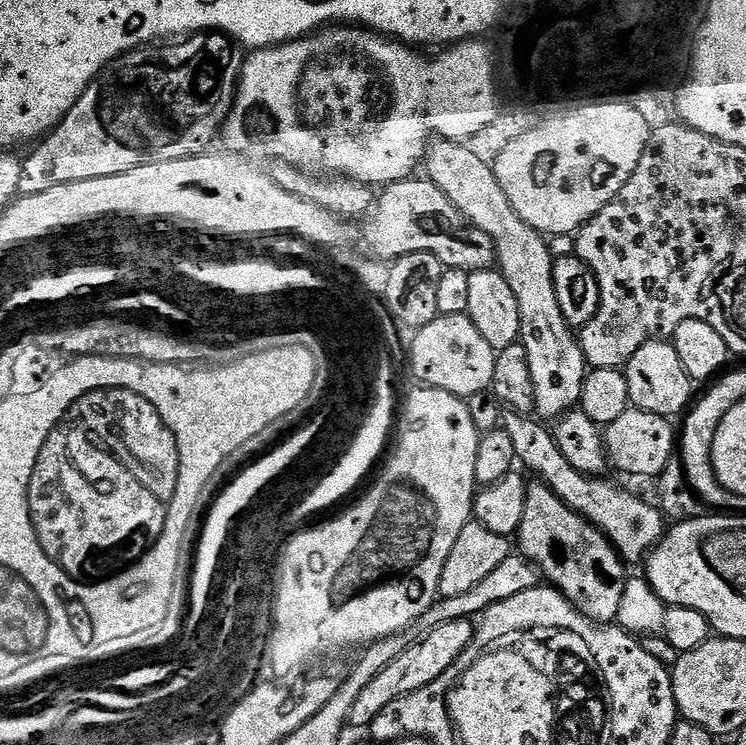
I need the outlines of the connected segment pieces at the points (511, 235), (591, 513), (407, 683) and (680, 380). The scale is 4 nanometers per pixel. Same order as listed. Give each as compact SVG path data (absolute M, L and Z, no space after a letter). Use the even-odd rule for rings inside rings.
M433 139L429 143L426 153L426 168L428 164L427 179L437 184L450 198L454 207L463 214L465 221L482 230L492 240L496 248L496 264L510 282L510 290L514 290L514 298L518 298L518 314L520 315L519 343L524 345L526 358L530 358L530 378L534 378L534 398L536 399L536 412L544 415L548 422L555 421L566 412L573 411L580 403L582 386L586 375L586 361L577 333L569 328L566 318L562 318L562 306L558 306L558 294L554 290L554 274L552 266L554 255L548 249L549 241L541 233L535 232L526 221L520 217L510 206L510 198L502 190L498 182L493 165L488 164L475 152L463 143L454 140Z
M508 409L501 413L501 427L510 435L510 440L514 443L517 461L538 474L539 476L537 477L556 496L562 498L571 509L580 516L587 518L596 528L599 528L625 561L631 562L631 560L638 559L641 561L648 552L660 543L660 539L666 531L666 520L663 513L653 503L650 505L626 490L620 490L616 485L604 480L605 478L603 477L587 477L583 472L574 470L570 466L570 462L567 462L562 452L558 450L556 440L553 438L551 431L547 427L540 426L532 419L534 418Z
M471 619L445 622L436 628L427 629L424 635L428 636L422 637L417 644L416 641L409 643L408 649L398 654L398 658L394 658L394 662L390 662L390 666L386 666L386 670L382 670L382 674L378 674L378 678L374 678L374 682L370 682L370 686L366 686L362 694L358 694L358 702L354 702L350 719L351 727L367 729L374 718L378 718L378 714L382 714L382 710L390 706L390 702L394 702L399 696L408 696L414 690L430 686L435 679L441 678L471 643L475 629L476 625Z
M652 340L639 348L634 358L628 360L623 374L628 383L628 399L633 408L641 408L650 414L676 418L676 415L679 417L693 403L694 382L686 374L682 358L678 358L678 350L668 340Z

